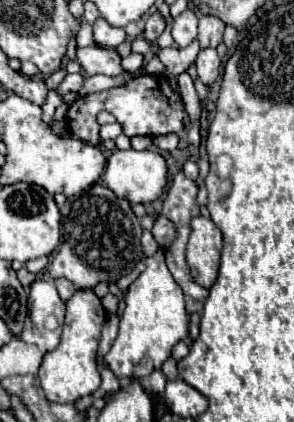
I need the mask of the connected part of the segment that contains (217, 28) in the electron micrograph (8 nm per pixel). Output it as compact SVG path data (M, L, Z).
M200 16L200 26L198 26L198 42L202 48L218 46L222 42L224 34L224 22L214 18L214 16Z

